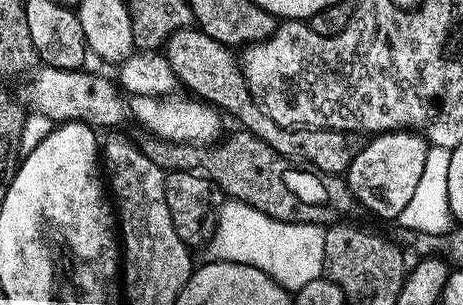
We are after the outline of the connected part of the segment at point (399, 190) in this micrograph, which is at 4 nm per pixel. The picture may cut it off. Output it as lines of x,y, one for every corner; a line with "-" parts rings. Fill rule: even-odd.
386,130
369,138
372,139
361,145
348,165
348,187
361,207
373,210
380,218
399,219
402,208
406,208
410,196
414,196
414,188
418,188
430,143
414,130

